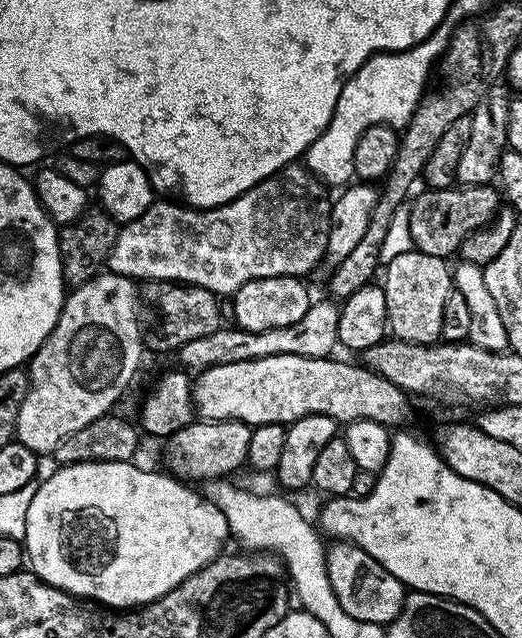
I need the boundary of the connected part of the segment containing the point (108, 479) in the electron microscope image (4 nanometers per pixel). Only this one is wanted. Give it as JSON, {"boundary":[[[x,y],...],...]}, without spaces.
{"boundary":[[[135,461],[79,462],[73,466],[56,468],[56,471],[48,479],[43,479],[40,482],[40,487],[34,493],[34,498],[31,500],[29,511],[26,514],[26,530],[22,541],[26,551],[26,562],[31,573],[54,588],[65,590],[68,594],[75,594],[81,600],[91,600],[104,608],[139,608],[166,596],[166,592],[178,588],[178,584],[182,584],[182,580],[186,580],[194,572],[198,572],[206,563],[215,560],[225,549],[224,541],[229,541],[230,538],[226,516],[222,516],[219,508],[201,491],[199,494],[198,491],[191,490],[191,488],[196,488],[185,484],[171,473],[155,474],[152,470],[143,470],[142,467],[136,465]]]}

